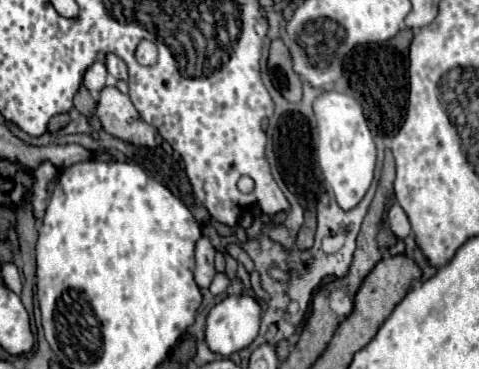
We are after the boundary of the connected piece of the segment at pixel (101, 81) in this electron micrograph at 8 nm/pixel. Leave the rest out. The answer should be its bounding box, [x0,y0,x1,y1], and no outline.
[83,63,107,91]

